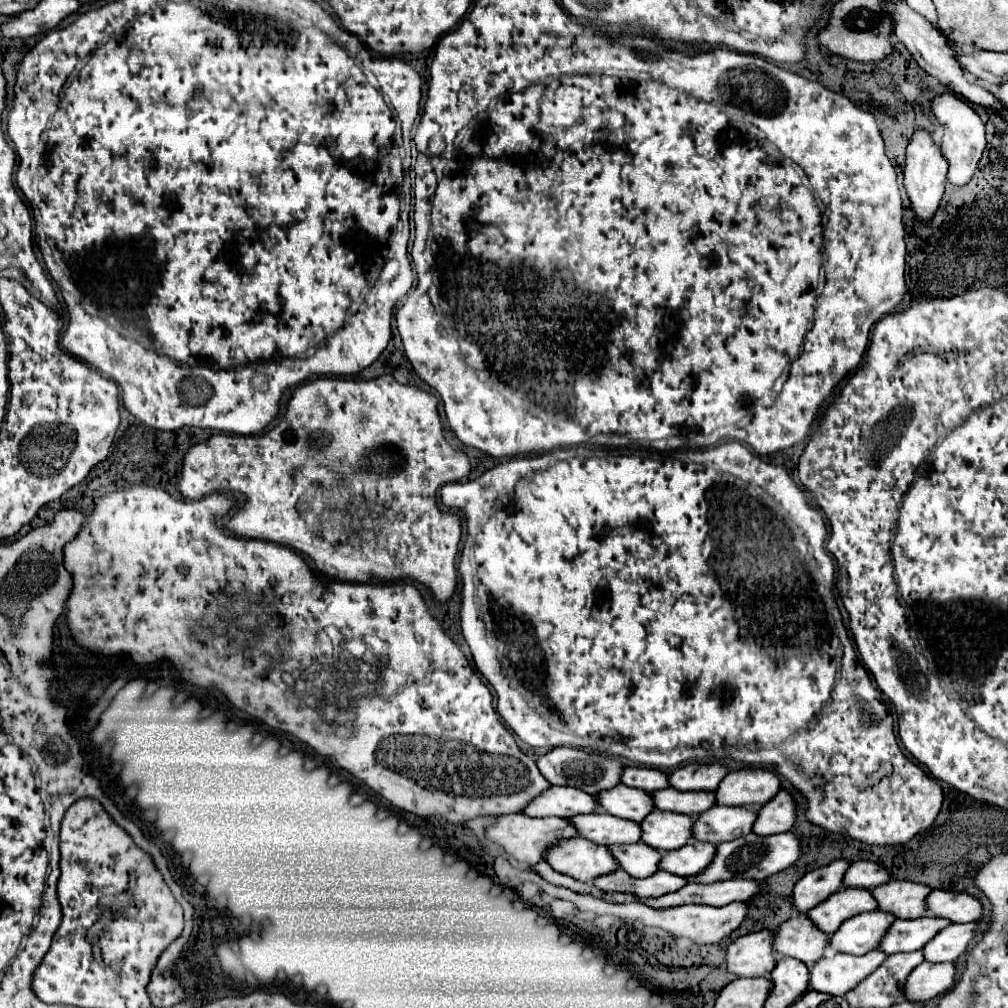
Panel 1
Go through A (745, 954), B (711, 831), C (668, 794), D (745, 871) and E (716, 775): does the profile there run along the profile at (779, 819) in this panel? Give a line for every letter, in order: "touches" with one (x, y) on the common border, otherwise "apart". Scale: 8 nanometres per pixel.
A: apart
B: touches (754, 821)
C: apart
D: touches (770, 835)
E: apart

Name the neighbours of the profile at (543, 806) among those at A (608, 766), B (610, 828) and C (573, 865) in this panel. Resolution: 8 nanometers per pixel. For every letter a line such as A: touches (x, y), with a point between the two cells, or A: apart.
A: touches (574, 786)
B: touches (583, 813)
C: apart

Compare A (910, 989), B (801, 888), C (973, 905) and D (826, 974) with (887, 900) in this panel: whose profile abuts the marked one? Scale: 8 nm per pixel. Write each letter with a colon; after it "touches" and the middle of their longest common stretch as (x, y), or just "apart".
A: apart
B: apart
C: touches (925, 900)
D: apart

